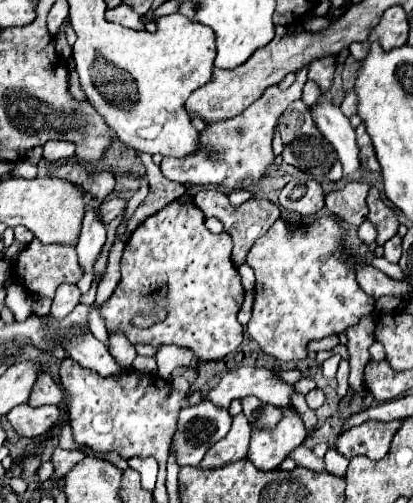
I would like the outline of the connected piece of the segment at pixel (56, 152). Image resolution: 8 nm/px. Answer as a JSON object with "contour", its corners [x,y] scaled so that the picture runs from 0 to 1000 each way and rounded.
{"contour":[[[131,276],[131,280],[121,280],[121,284],[107,288],[107,312],[121,324],[145,320],[145,316],[169,316],[179,308],[179,300],[184,300],[184,292],[169,280],[140,280],[140,276]]]}

